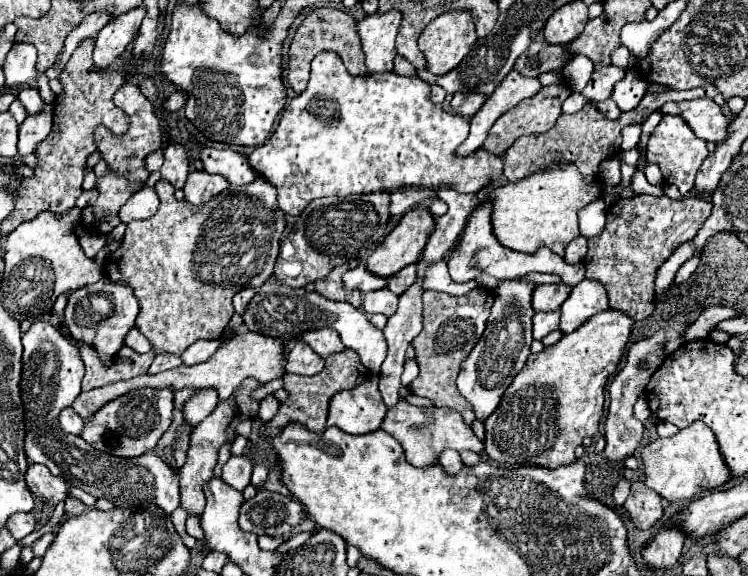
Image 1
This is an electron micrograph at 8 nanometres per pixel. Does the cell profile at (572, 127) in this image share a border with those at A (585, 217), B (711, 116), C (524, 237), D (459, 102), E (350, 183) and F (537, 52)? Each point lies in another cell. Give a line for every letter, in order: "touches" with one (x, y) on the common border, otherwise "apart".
A: apart
B: touches (700, 97)
C: touches (549, 167)
D: apart
E: touches (502, 168)
F: apart

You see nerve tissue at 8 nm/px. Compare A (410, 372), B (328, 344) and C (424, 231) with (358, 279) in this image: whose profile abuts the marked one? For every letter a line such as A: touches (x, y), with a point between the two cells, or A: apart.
A: apart
B: apart
C: touches (374, 274)

